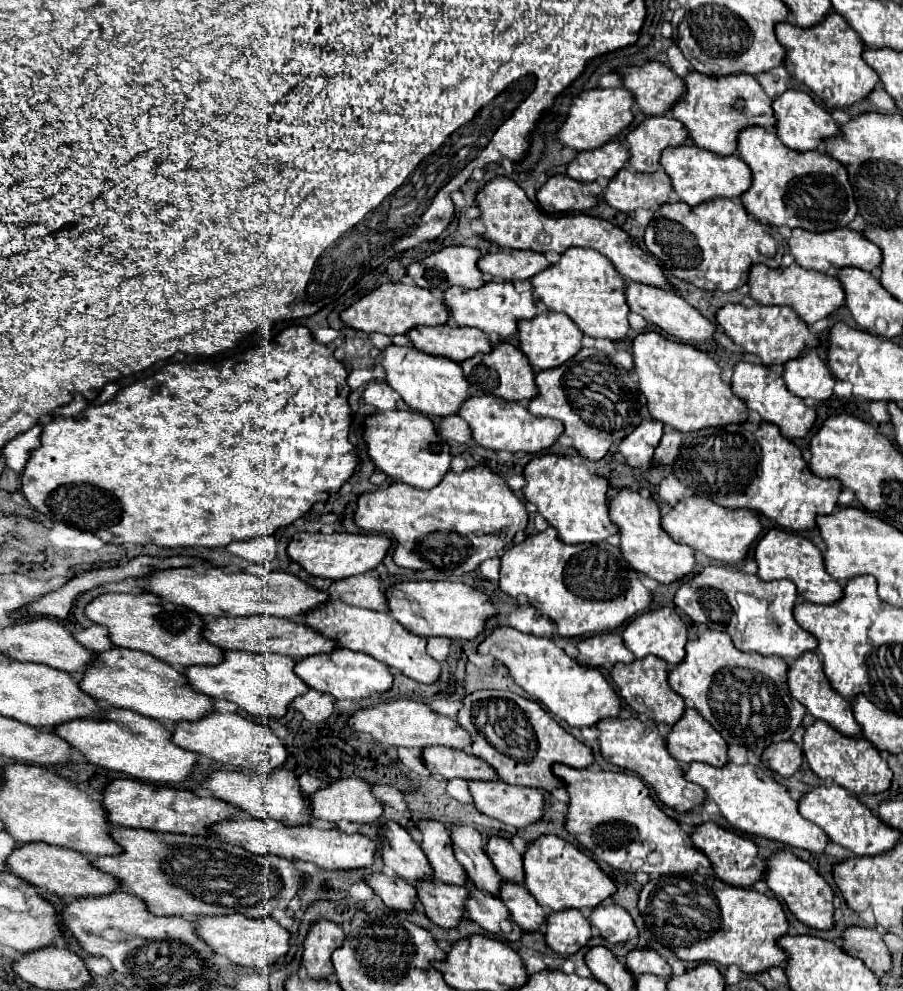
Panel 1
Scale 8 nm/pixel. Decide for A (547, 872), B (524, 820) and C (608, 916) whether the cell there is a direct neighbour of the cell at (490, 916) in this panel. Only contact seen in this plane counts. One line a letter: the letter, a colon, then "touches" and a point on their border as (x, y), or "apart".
A: apart
B: apart
C: apart

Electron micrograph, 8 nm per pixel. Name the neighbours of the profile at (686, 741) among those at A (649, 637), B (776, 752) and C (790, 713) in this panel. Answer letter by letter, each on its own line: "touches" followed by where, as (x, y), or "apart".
A: apart
B: apart
C: touches (708, 723)

